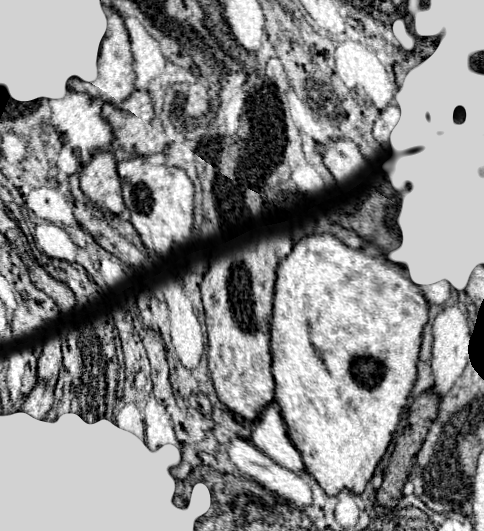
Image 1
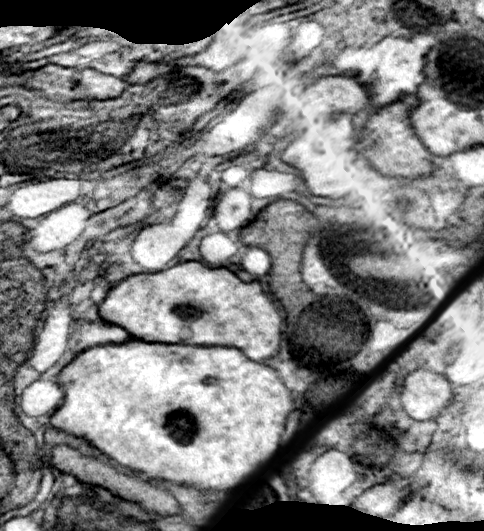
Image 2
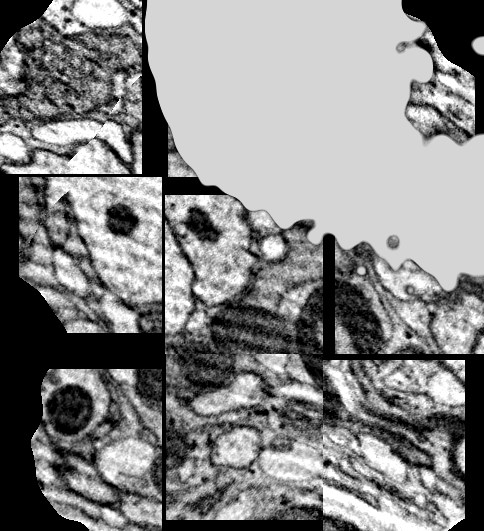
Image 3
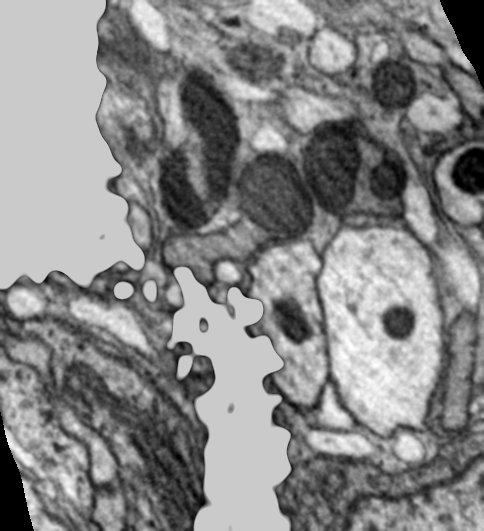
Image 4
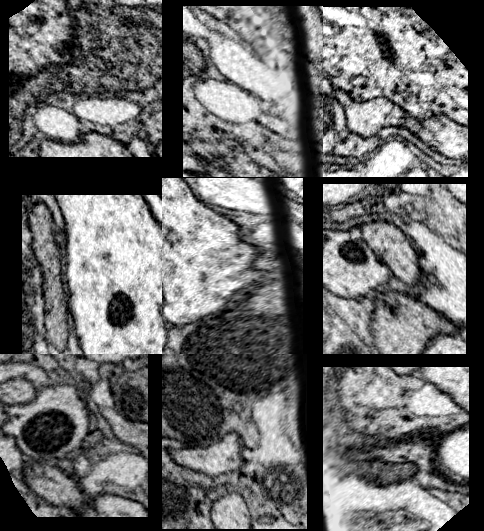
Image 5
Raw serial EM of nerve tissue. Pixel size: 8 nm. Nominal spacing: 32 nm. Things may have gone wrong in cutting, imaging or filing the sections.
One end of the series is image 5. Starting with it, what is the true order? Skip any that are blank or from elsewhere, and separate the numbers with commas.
5, 2, 3, 4, 1

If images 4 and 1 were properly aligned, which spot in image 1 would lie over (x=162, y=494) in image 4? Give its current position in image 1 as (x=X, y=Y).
(x=82, y=410)

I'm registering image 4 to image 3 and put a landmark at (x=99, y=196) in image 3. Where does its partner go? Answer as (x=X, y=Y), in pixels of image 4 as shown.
(x=412, y=349)

